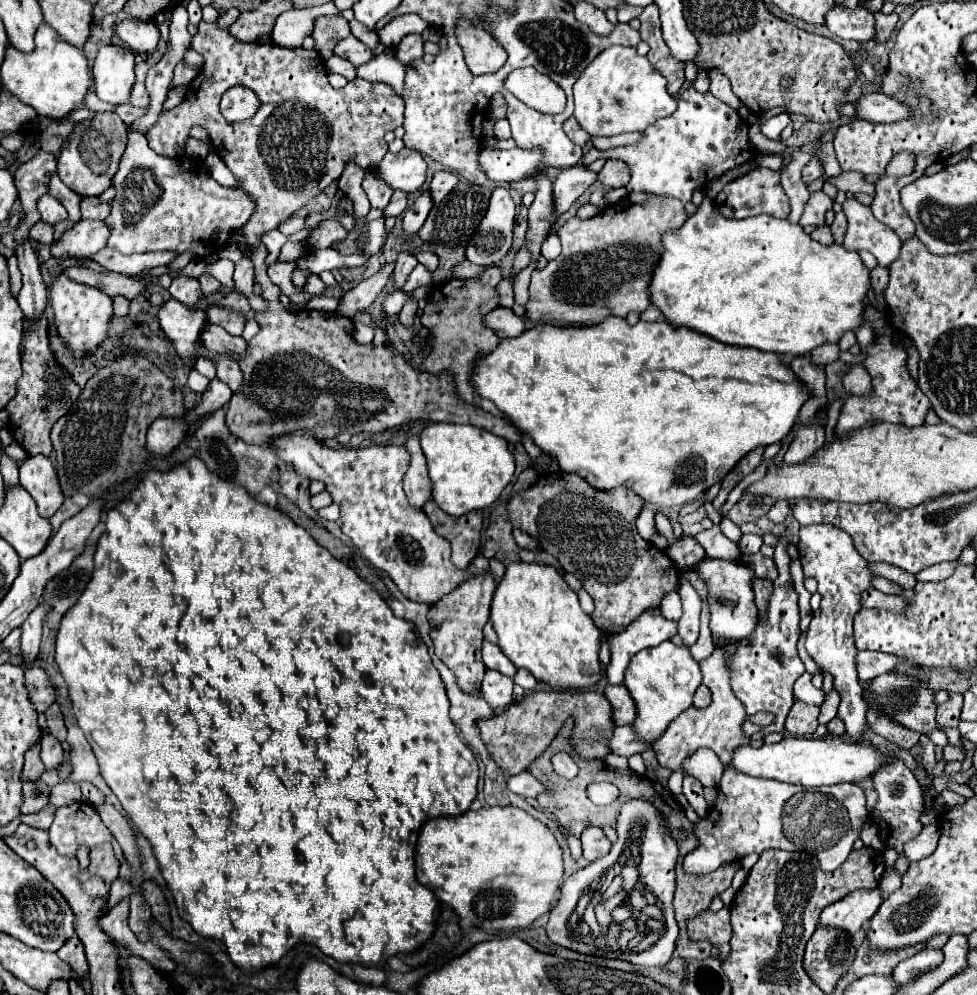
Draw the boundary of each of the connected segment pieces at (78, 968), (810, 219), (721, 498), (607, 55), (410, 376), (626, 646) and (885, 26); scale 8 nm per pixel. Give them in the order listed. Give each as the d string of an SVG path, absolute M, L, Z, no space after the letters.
M73 935L71 939L65 941L65 945L57 951L59 959L67 961L71 965L71 969L77 973L79 979L85 979L87 975L87 957L85 957L85 951L83 951L83 945L79 943L79 937Z
M813 191L809 201L805 203L805 211L801 215L799 225L817 225L821 227L825 223L825 213L833 207L833 199L827 197L823 191Z
M763 449L751 451L751 453L749 453L745 459L741 459L741 463L721 481L721 491L719 491L719 495L715 497L715 501L713 501L713 507L715 507L715 509L719 509L719 507L727 501L727 495L731 493L731 489L761 463L761 457L763 457Z
M619 45L605 49L589 63L573 85L573 99L573 115L591 137L645 131L645 127L677 109L677 99L665 89L665 77L659 75L645 57L639 57L635 49Z
M233 235L231 241L253 261L255 265L255 279L261 283L261 297L267 301L267 309L263 313L255 313L255 321L259 323L259 333L249 341L249 353L241 359L241 371L245 375L245 383L239 393L235 393L229 401L225 425L231 435L237 439L253 445L267 445L271 447L271 439L281 433L295 433L295 431L313 431L317 439L333 439L337 433L381 433L387 429L395 429L407 425L411 421L427 421L427 423L469 423L481 427L485 431L497 433L499 437L507 439L509 443L519 443L521 433L503 421L493 417L491 413L479 409L477 405L465 403L455 389L455 379L449 371L439 375L415 371L403 357L395 357L385 345L371 347L371 345L357 345L353 339L353 323L347 317L337 313L323 313L323 311L287 311L281 301L281 289L269 279L267 275L267 249L265 245L249 245L245 237Z
M659 609L645 611L635 623L631 623L619 635L611 635L611 663L607 667L607 681L617 685L623 681L623 673L635 653L647 647L655 647L663 641L669 641L677 633L677 623L667 621Z
M877 11L877 13L875 13L875 19L877 19L877 37L875 37L875 41L887 41L889 35L893 33L897 21L899 21L897 13L883 15L881 11Z

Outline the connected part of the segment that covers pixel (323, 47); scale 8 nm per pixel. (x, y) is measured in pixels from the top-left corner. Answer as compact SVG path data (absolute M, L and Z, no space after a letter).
M343 15L317 17L315 29L311 33L311 37L315 39L315 51L323 61L327 61L333 55L333 47L337 45L337 41L345 39L349 33L349 23Z

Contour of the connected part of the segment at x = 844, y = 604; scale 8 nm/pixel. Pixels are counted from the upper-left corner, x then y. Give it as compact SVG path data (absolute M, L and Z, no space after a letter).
M809 525L801 527L801 541L799 541L799 559L803 565L805 577L813 577L819 581L819 595L821 607L819 617L811 619L805 647L811 659L817 663L821 671L829 671L835 677L835 689L841 695L841 705L837 717L845 723L847 735L857 743L867 743L863 739L867 725L865 713L867 703L863 701L863 689L855 669L855 641L853 641L853 617L861 609L861 593L871 587L873 573L867 569L867 561L859 557L857 549L853 547L851 536L839 527L833 525Z

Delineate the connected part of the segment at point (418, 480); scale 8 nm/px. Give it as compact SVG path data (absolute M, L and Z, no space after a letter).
M407 435L407 445L405 445L411 453L411 463L409 463L409 471L405 473L405 493L409 497L409 503L417 509L423 509L423 505L433 499L431 495L431 479L427 475L427 465L425 465L425 455L421 451L419 439L413 435Z

